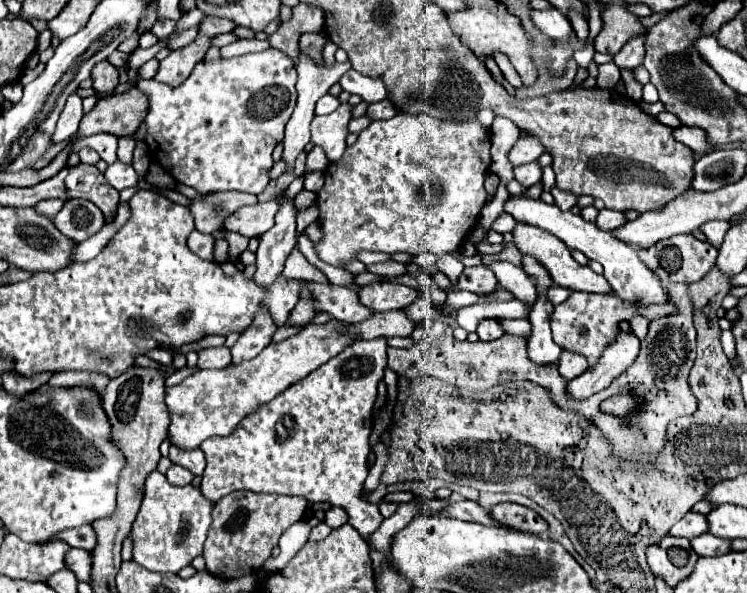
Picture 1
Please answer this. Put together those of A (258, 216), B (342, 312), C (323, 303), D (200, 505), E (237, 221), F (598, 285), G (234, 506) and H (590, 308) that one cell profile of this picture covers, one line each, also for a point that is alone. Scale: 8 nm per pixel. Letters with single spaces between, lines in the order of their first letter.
A E
B C
D
F
G
H

